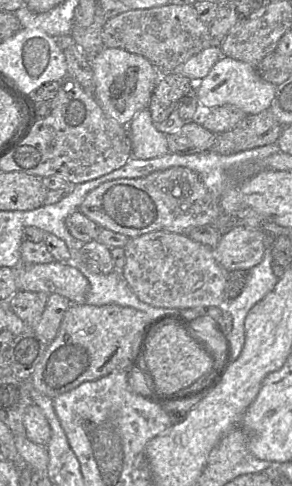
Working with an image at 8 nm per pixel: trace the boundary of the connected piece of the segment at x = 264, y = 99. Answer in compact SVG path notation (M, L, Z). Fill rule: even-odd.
M222 56L202 79L197 90L201 113L215 107L230 105L245 112L247 116L256 115L271 106L276 86L265 81L252 65L228 56Z

